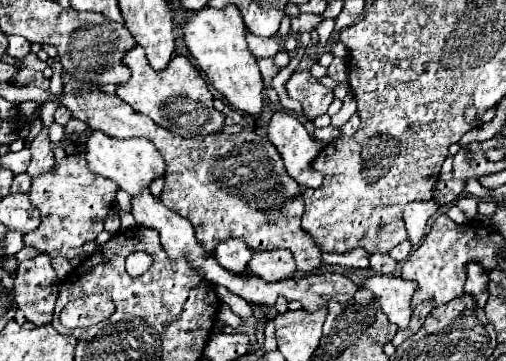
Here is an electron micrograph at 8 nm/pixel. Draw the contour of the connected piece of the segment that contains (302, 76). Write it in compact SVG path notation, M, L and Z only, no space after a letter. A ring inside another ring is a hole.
M308 70L294 72L286 82L286 92L292 100L298 100L302 104L304 114L310 116L310 120L324 114L334 98L332 90L318 84L318 80Z

